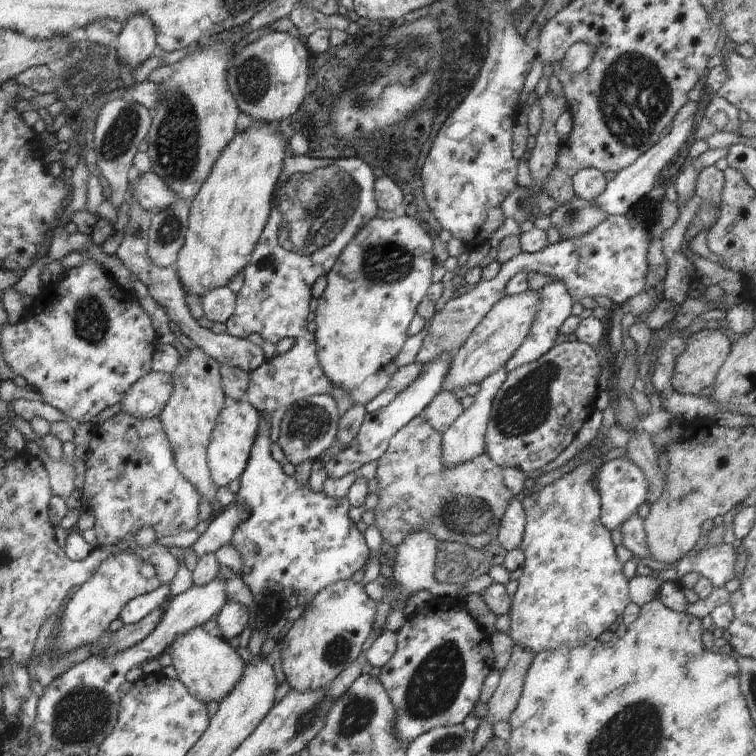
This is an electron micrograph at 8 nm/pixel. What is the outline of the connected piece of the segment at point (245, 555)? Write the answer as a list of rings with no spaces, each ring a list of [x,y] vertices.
[[[260,415],[260,426],[250,458],[244,472],[239,476],[240,489],[235,494],[234,506],[245,509],[249,515],[235,528],[229,542],[242,557],[241,578],[252,593],[257,610],[267,609],[266,621],[276,621],[286,610],[294,606],[310,605],[314,597],[327,586],[352,578],[368,559],[370,549],[364,535],[358,531],[355,522],[349,517],[351,506],[347,498],[330,498],[324,490],[314,491],[308,483],[299,483],[294,476],[286,475],[283,466],[270,453],[269,426]]]

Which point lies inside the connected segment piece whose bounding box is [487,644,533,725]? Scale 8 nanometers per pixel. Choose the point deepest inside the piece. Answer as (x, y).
(506, 696)

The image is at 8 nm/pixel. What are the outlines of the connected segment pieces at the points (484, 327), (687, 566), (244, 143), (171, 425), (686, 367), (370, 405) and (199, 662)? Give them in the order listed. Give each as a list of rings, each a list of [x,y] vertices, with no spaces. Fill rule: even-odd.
[[[528,289],[517,295],[505,295],[499,300],[470,333],[466,342],[455,352],[444,377],[441,390],[465,389],[468,384],[479,383],[494,374],[518,350],[530,332],[536,313],[541,307],[540,290]]]
[[[727,543],[699,552],[692,549],[676,563],[677,582],[688,572],[697,572],[707,578],[715,589],[721,589],[727,582],[740,576],[736,573],[737,556],[736,549]]]
[[[254,122],[256,123],[254,128],[236,133],[215,162],[210,176],[202,184],[198,194],[190,200],[189,223],[184,244],[175,262],[176,274],[185,292],[199,296],[200,299],[209,290],[227,287],[228,282],[246,268],[274,206],[275,186],[284,170],[282,165],[286,141],[277,128],[278,122]]]
[[[202,349],[189,350],[186,359],[180,357],[179,365],[171,373],[173,393],[158,418],[162,421],[168,442],[175,455],[178,472],[194,485],[197,493],[212,505],[217,502],[217,486],[214,484],[207,465],[207,448],[211,432],[217,423],[218,415],[225,407],[225,394],[221,383],[219,362],[210,358]]]
[[[719,326],[691,334],[689,345],[677,358],[671,383],[680,394],[696,392],[715,383],[720,366],[729,355],[731,343]]]
[[[416,360],[406,366],[400,367],[394,376],[392,376],[385,390],[378,394],[375,399],[365,404],[367,412],[369,413],[388,406],[398,394],[406,390],[407,386],[420,376],[423,368],[424,365]]]
[[[202,627],[193,628],[189,633],[180,635],[168,648],[172,655],[172,666],[178,672],[182,684],[190,694],[203,703],[220,702],[230,694],[242,678],[245,661],[226,641],[212,637]]]

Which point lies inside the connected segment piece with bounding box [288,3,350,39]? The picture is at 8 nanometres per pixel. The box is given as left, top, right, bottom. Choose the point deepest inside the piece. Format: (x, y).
(307, 20)

